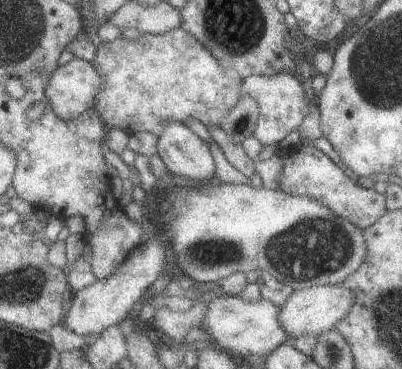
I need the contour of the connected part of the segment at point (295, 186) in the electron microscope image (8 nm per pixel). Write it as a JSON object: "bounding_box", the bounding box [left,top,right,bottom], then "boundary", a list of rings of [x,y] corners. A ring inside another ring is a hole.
{"bounding_box":[278,146,386,228],"boundary":[[[300,146],[299,151],[283,155],[283,169],[278,177],[278,187],[293,196],[306,196],[326,206],[334,215],[350,220],[359,228],[367,228],[386,213],[385,195],[374,188],[364,188],[346,176],[342,167],[330,160],[327,154],[315,146]]]}

